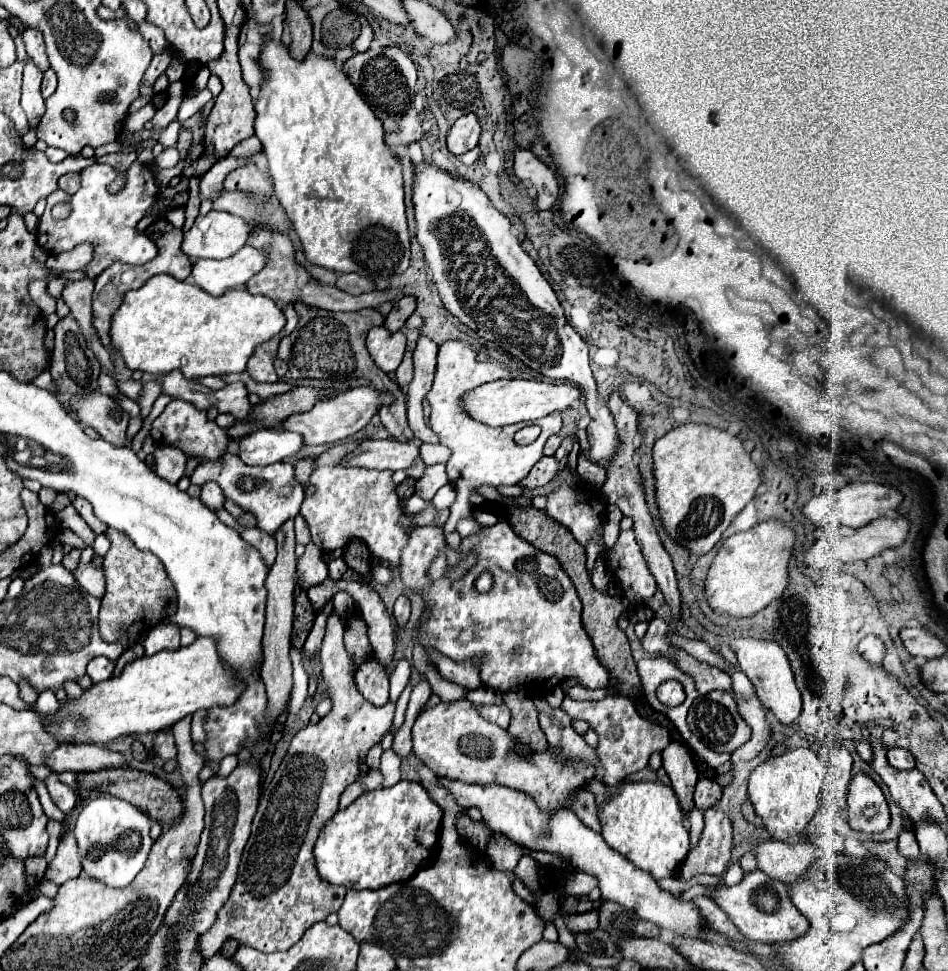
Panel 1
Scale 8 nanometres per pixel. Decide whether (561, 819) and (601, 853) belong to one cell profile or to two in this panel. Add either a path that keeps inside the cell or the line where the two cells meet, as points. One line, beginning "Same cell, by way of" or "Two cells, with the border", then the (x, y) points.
Same cell, by way of (597, 855)

